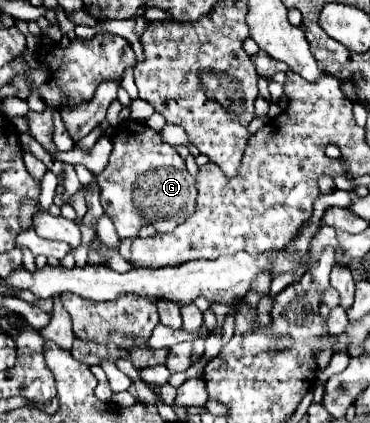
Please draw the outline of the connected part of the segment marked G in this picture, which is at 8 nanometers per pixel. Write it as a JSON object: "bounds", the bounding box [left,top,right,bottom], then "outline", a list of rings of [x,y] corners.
{"bounds":[96,121,198,239],"outline":[[[126,121],[112,137],[112,145],[110,163],[100,175],[96,175],[96,185],[100,189],[104,213],[112,219],[118,237],[132,235],[134,239],[134,235],[138,237],[138,231],[146,225],[176,215],[178,223],[184,223],[194,213],[198,195],[196,179],[186,171],[186,163],[178,151],[162,141],[160,133],[154,133],[146,123]]]}

